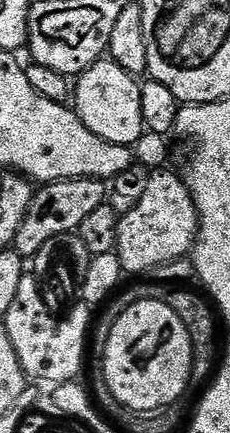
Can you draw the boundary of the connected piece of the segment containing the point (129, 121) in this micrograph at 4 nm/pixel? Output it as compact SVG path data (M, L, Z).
M100 60L78 75L75 86L75 102L73 109L79 118L93 132L93 136L101 136L109 144L121 144L134 147L142 137L145 127L141 116L140 83L136 75L125 72L116 62Z

